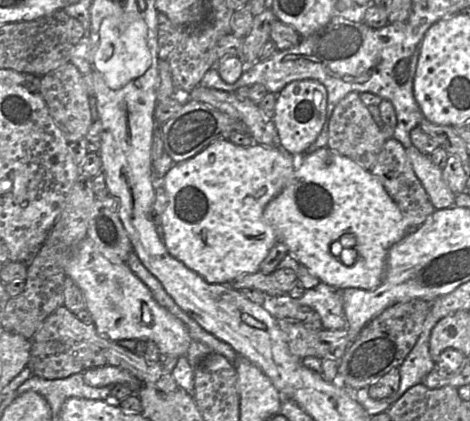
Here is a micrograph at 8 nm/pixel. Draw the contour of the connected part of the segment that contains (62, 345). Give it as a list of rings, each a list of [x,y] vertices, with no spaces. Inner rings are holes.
[[[61,306],[51,313],[31,338],[31,351],[28,367],[32,375],[44,379],[63,379],[87,369],[102,366],[115,366],[131,372],[143,384],[156,388],[162,394],[169,394],[179,388],[172,373],[161,362],[154,362],[131,352],[119,342],[101,336],[93,324],[86,324],[76,314]]]

